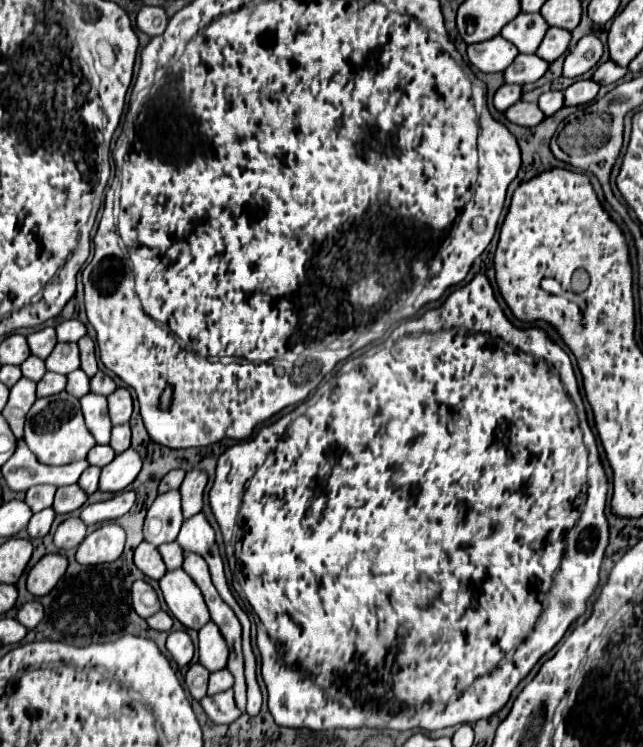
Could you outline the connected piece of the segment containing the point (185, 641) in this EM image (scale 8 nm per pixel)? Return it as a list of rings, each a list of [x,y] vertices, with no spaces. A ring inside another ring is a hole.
[[[172,631],[168,635],[168,641],[166,641],[166,647],[170,651],[170,655],[174,657],[174,661],[184,667],[192,661],[194,657],[194,645],[192,645],[192,639],[186,631]]]

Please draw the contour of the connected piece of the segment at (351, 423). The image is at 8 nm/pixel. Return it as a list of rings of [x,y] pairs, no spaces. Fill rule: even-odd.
[[[482,273],[476,275],[468,285],[456,287],[442,303],[442,307],[430,309],[422,317],[416,317],[416,333],[408,335],[408,339],[404,335],[402,339],[398,339],[400,333],[406,333],[408,321],[412,319],[402,321],[382,345],[372,347],[356,359],[348,359],[344,363],[346,367],[332,375],[330,381],[320,385],[314,397],[304,403],[306,409],[304,405],[300,405],[292,413],[280,417],[276,423],[264,425],[254,439],[232,445],[218,459],[216,479],[210,491],[210,507],[222,529],[224,543],[232,543],[234,547],[234,557],[240,565],[238,579],[242,591],[268,633],[268,641],[258,643],[262,657],[262,677],[268,689],[268,709],[274,721],[282,727],[312,731],[340,727],[436,731],[444,727],[454,727],[458,723],[488,719],[508,703],[516,685],[586,611],[586,601],[598,587],[598,571],[604,549],[608,545],[608,483],[596,438],[584,414],[578,381],[566,351],[552,343],[548,335],[538,327],[514,327],[504,317],[498,301],[494,299],[490,281]],[[472,335],[480,339],[480,371],[476,371],[476,347],[468,347],[468,339],[472,339]]]

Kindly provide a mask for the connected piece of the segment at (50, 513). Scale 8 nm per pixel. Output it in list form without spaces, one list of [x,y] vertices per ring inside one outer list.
[[[44,509],[32,515],[30,523],[28,523],[28,533],[30,537],[44,537],[50,531],[50,525],[54,521],[54,509]]]

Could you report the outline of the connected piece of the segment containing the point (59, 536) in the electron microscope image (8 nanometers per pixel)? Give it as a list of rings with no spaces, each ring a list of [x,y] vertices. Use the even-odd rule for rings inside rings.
[[[68,517],[56,529],[54,545],[58,549],[72,549],[72,547],[78,547],[84,537],[86,537],[86,525],[82,523],[82,519],[80,517]]]

